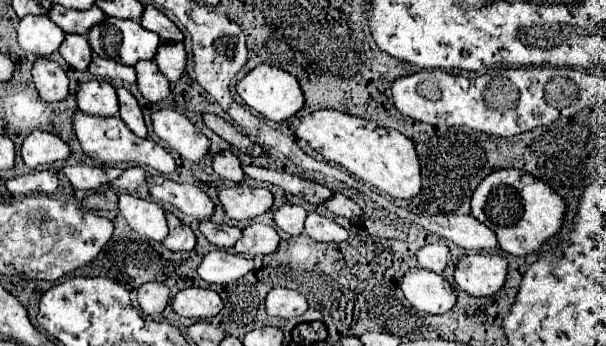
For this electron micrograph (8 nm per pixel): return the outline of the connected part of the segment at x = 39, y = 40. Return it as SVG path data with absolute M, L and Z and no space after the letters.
M25 16L17 26L17 42L25 52L51 56L59 50L65 34L49 16Z

